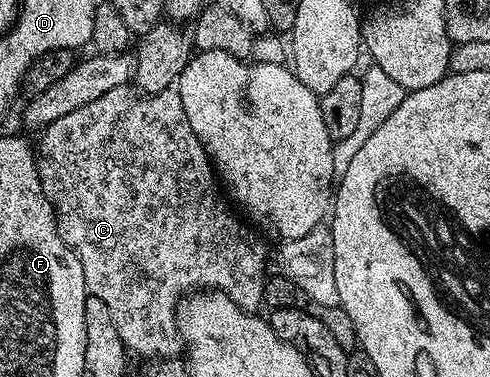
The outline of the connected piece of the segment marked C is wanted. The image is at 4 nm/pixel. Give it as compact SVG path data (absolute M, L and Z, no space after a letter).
M130 86L109 89L109 93L97 97L97 101L89 101L89 105L81 105L81 109L73 109L73 113L68 113L66 117L57 117L57 121L43 128L38 139L39 176L45 197L51 203L51 210L55 212L57 229L67 248L74 253L77 261L81 261L81 273L85 273L88 295L101 297L101 301L105 301L109 313L113 313L117 333L121 333L121 341L130 352L135 354L136 351L147 359L162 361L178 356L184 350L185 344L179 337L175 310L179 308L181 300L188 293L194 293L200 289L220 291L248 313L258 312L264 306L263 280L267 278L269 254L263 248L262 241L250 231L252 228L246 222L243 224L223 204L223 199L219 196L221 187L217 182L213 164L207 158L207 150L201 145L197 133L193 133L193 125L189 125L189 117L185 117L185 105L181 105L178 90L172 89L156 95L145 95Z

